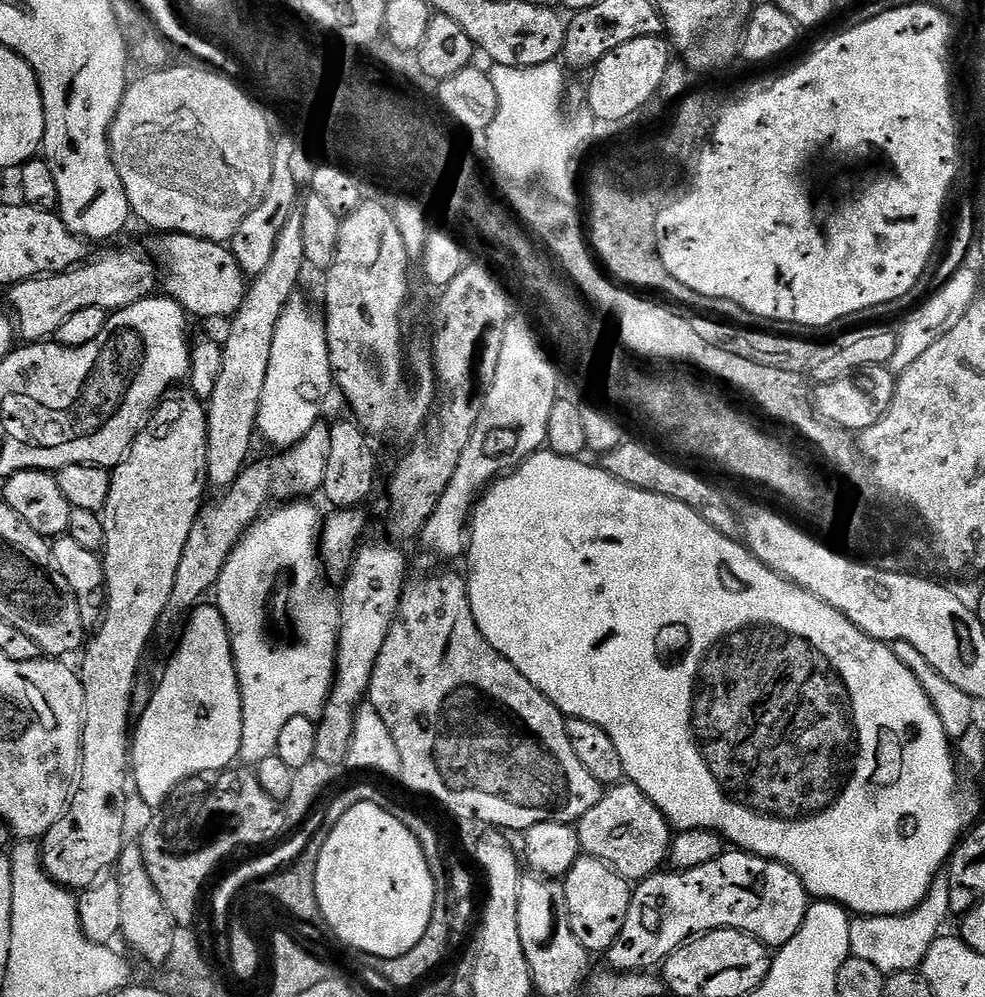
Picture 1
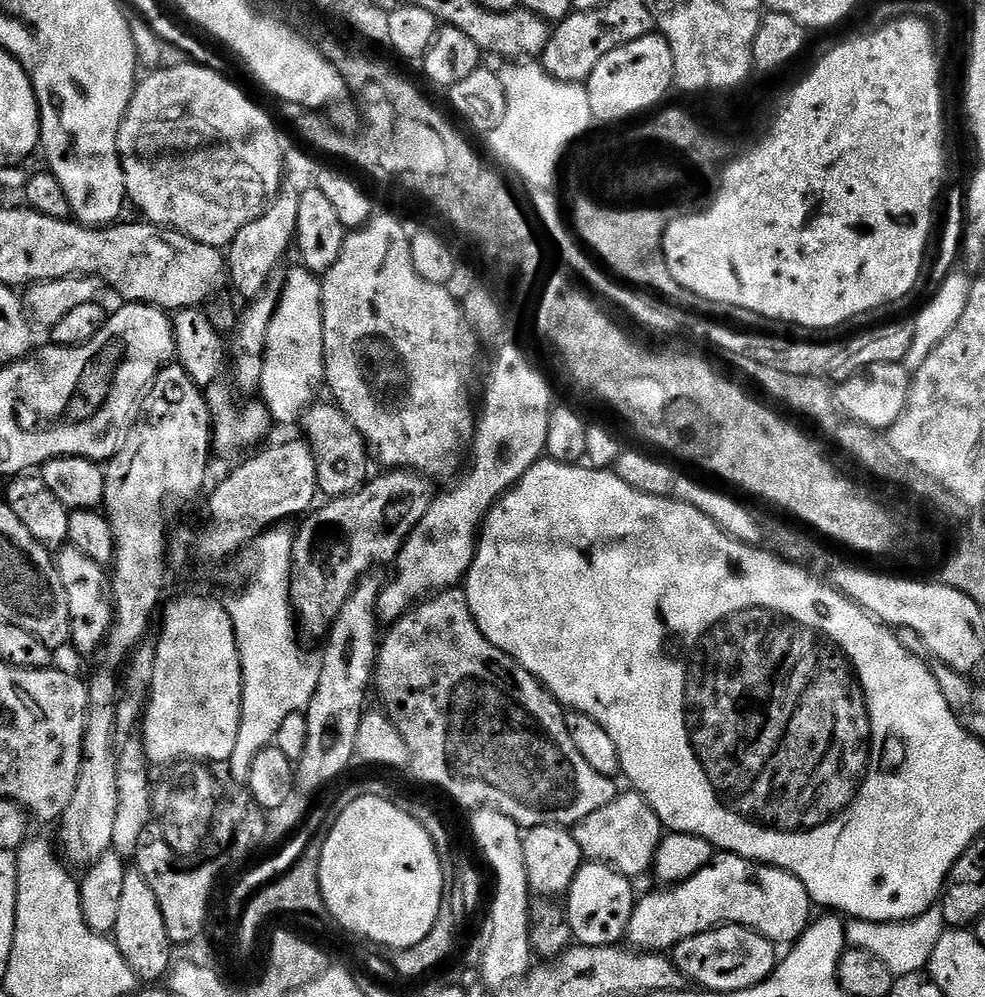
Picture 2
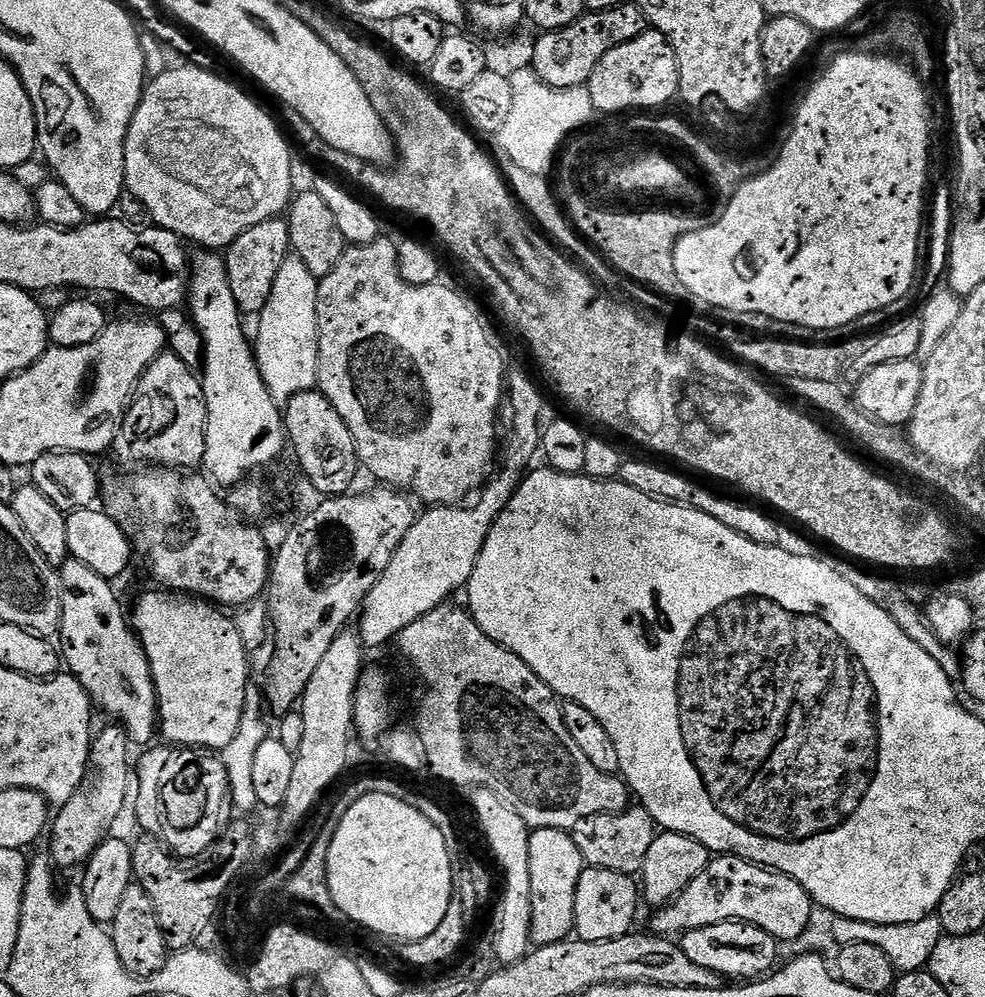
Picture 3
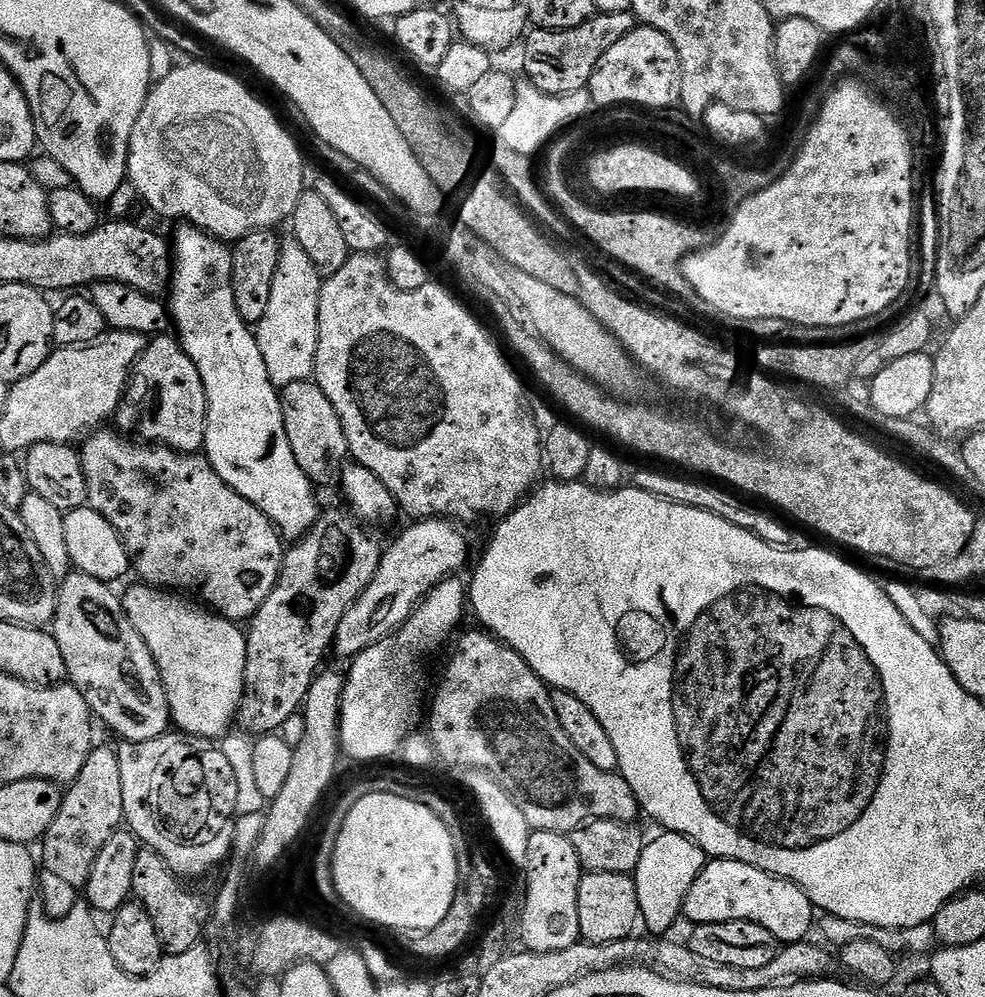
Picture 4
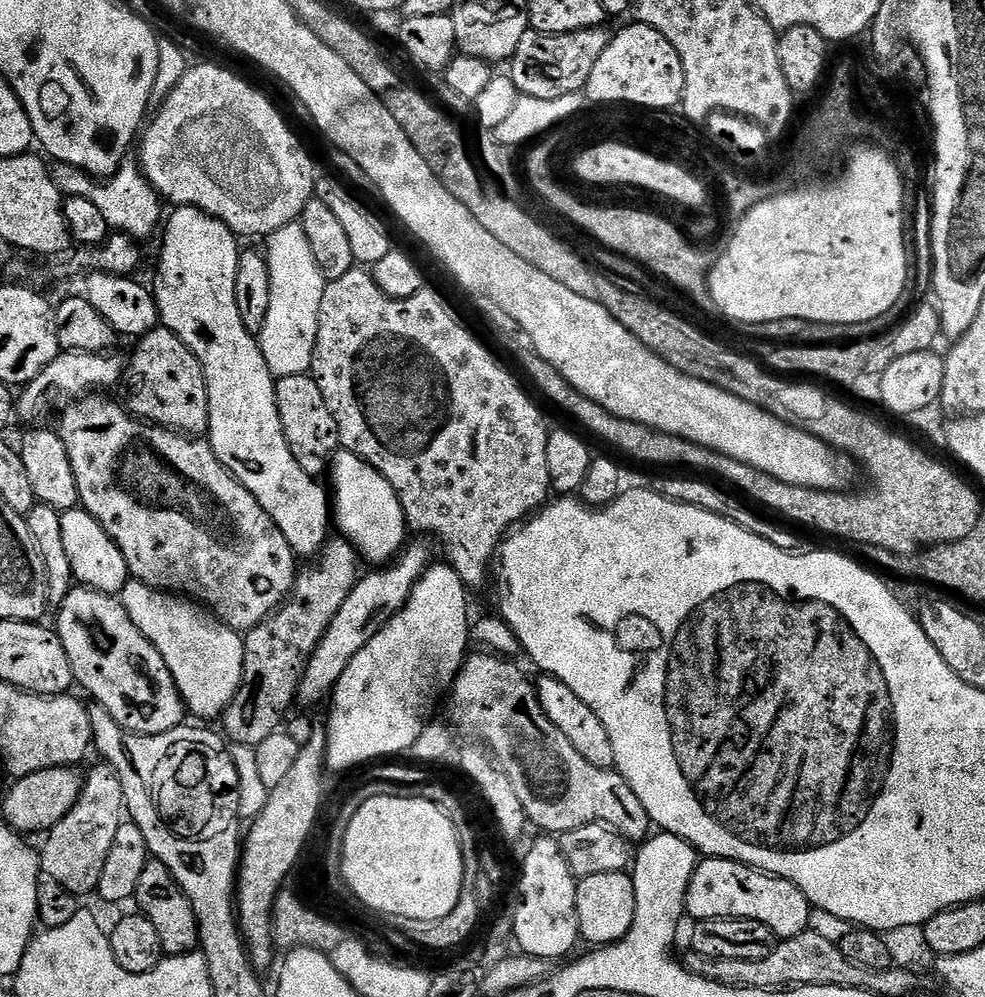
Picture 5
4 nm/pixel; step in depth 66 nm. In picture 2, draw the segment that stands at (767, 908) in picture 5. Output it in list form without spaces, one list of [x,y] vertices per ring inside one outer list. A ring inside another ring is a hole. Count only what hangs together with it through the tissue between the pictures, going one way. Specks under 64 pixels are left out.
[[[731,854],[717,855],[682,883],[660,891],[664,892],[641,895],[636,901],[626,937],[633,949],[664,954],[686,938],[726,924],[753,928],[773,944],[788,946],[800,939],[814,916],[806,886],[794,874]]]

